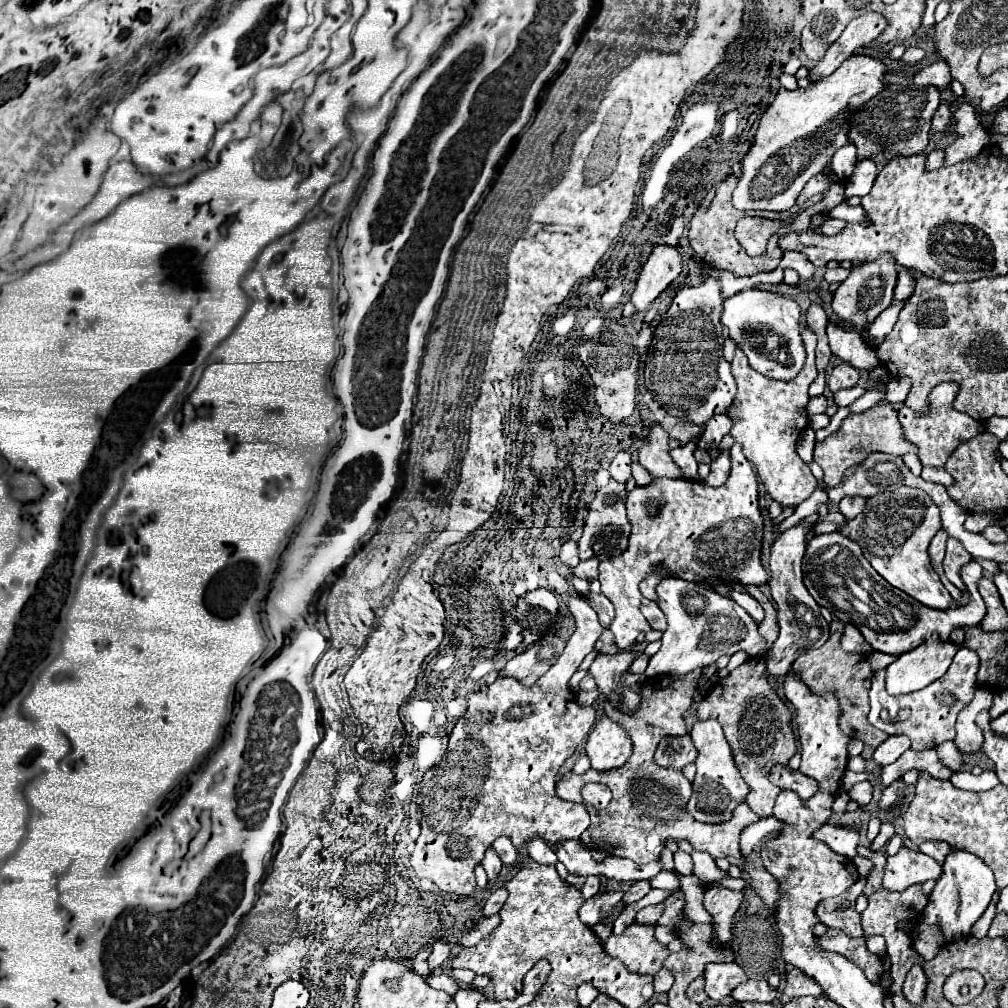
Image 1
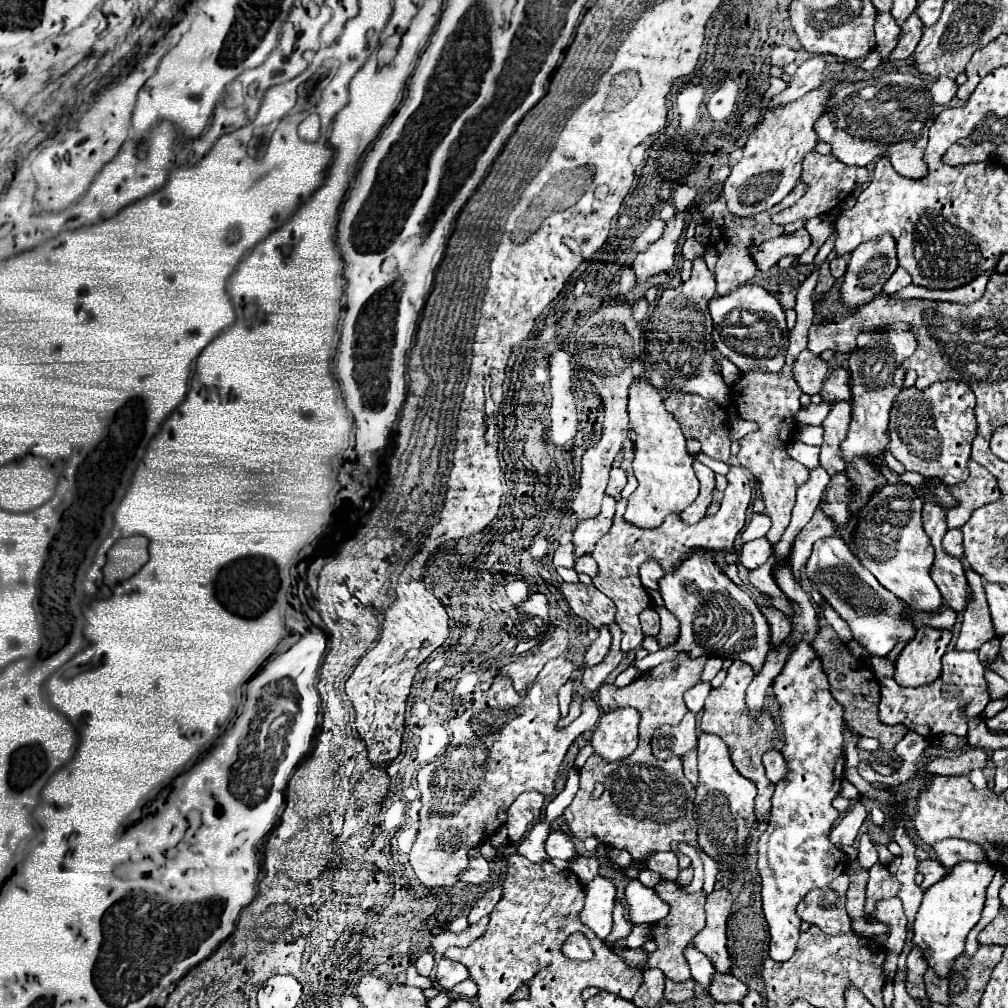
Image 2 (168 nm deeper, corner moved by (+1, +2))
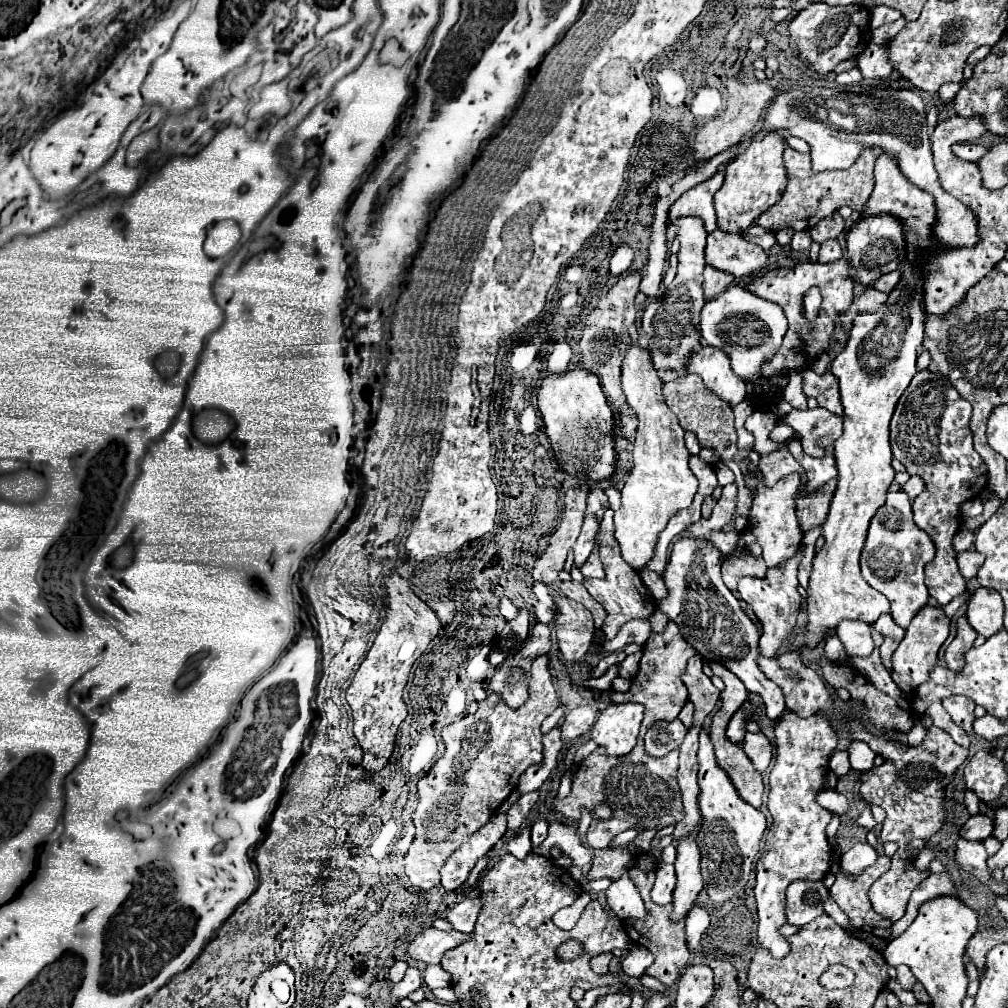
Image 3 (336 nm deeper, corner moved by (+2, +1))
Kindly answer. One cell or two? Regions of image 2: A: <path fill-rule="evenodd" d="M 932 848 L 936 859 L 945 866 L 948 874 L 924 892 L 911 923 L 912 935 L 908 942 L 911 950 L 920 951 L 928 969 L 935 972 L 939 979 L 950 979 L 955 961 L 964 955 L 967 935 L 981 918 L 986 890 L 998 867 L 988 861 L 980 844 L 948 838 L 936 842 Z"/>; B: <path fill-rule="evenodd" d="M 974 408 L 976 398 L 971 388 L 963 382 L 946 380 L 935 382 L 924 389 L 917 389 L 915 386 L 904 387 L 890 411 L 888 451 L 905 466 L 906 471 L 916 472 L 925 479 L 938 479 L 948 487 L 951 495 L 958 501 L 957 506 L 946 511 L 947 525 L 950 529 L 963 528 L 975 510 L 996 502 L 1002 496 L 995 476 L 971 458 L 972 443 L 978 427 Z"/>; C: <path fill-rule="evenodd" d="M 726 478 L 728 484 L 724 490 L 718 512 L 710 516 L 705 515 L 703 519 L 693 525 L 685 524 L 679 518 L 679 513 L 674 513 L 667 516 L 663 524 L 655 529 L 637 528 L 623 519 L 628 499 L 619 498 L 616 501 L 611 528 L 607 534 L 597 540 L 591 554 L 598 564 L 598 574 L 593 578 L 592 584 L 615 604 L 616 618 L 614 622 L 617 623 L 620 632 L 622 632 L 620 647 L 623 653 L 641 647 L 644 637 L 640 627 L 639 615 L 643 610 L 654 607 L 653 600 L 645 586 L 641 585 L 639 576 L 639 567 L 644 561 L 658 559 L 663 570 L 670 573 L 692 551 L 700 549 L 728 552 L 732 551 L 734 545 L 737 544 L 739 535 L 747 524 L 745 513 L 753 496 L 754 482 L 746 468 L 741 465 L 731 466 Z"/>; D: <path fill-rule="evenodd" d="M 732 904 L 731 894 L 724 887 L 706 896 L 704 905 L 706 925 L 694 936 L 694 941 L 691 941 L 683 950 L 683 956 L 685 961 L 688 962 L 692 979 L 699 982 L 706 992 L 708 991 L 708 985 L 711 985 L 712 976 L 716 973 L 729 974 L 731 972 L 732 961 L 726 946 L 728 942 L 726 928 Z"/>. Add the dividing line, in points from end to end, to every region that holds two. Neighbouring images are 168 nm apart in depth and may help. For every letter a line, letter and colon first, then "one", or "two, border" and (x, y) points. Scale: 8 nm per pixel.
A: two, border (987, 861), (961, 861), (953, 865), (948, 871)
B: two, border (971, 459), (967, 464), (969, 470), (968, 477), (961, 483), (948, 487)
C: one
D: two, border (694, 941), (694, 945), (711, 962), (716, 972)

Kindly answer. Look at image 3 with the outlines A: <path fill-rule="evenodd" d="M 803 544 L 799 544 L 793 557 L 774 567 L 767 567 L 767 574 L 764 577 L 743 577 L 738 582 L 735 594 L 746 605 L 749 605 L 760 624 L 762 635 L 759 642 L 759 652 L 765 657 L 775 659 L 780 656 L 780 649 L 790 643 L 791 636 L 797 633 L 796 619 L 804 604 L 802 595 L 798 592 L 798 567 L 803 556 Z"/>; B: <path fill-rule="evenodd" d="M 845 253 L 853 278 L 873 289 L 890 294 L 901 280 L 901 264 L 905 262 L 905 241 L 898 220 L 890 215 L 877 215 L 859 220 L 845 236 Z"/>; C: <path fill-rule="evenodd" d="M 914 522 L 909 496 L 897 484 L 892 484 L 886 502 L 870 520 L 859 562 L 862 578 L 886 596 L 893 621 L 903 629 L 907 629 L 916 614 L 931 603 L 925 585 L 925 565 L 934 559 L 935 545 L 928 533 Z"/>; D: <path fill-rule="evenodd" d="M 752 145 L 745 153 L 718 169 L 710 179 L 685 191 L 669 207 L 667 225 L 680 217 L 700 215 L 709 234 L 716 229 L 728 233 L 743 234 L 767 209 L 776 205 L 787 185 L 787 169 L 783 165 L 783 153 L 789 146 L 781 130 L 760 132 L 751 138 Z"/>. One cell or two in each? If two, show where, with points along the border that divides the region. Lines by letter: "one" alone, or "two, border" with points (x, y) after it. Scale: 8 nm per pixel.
A: one
B: two, border (898, 270), (882, 274), (873, 283), (873, 286)
C: one
D: two, border (724, 167), (722, 184), (713, 195), (713, 207), (719, 227)

